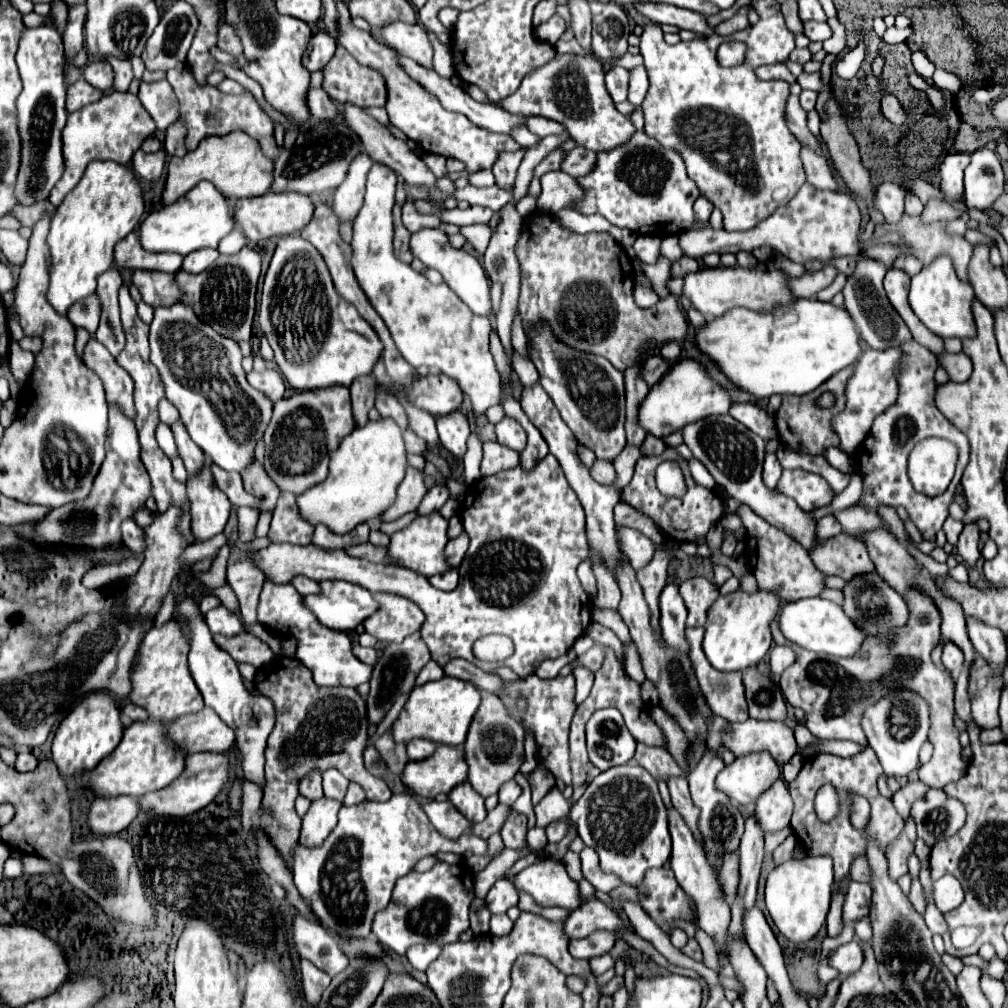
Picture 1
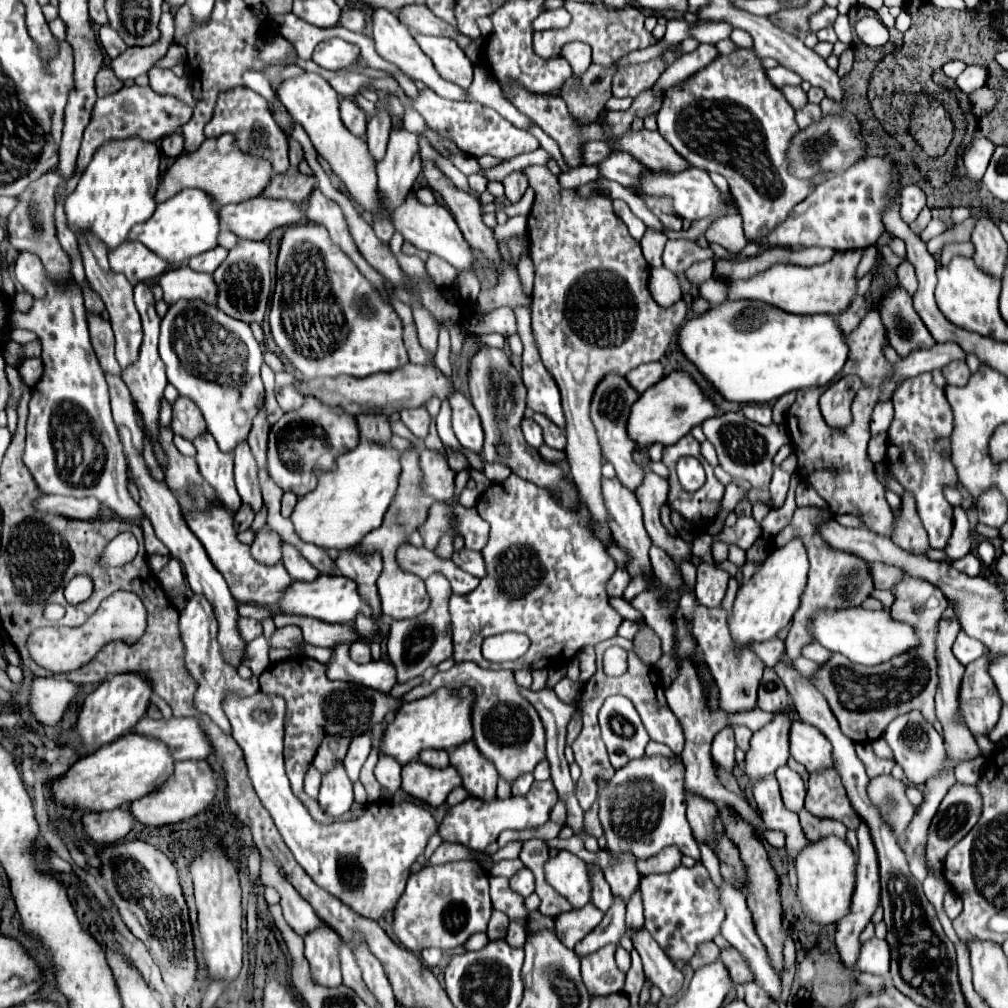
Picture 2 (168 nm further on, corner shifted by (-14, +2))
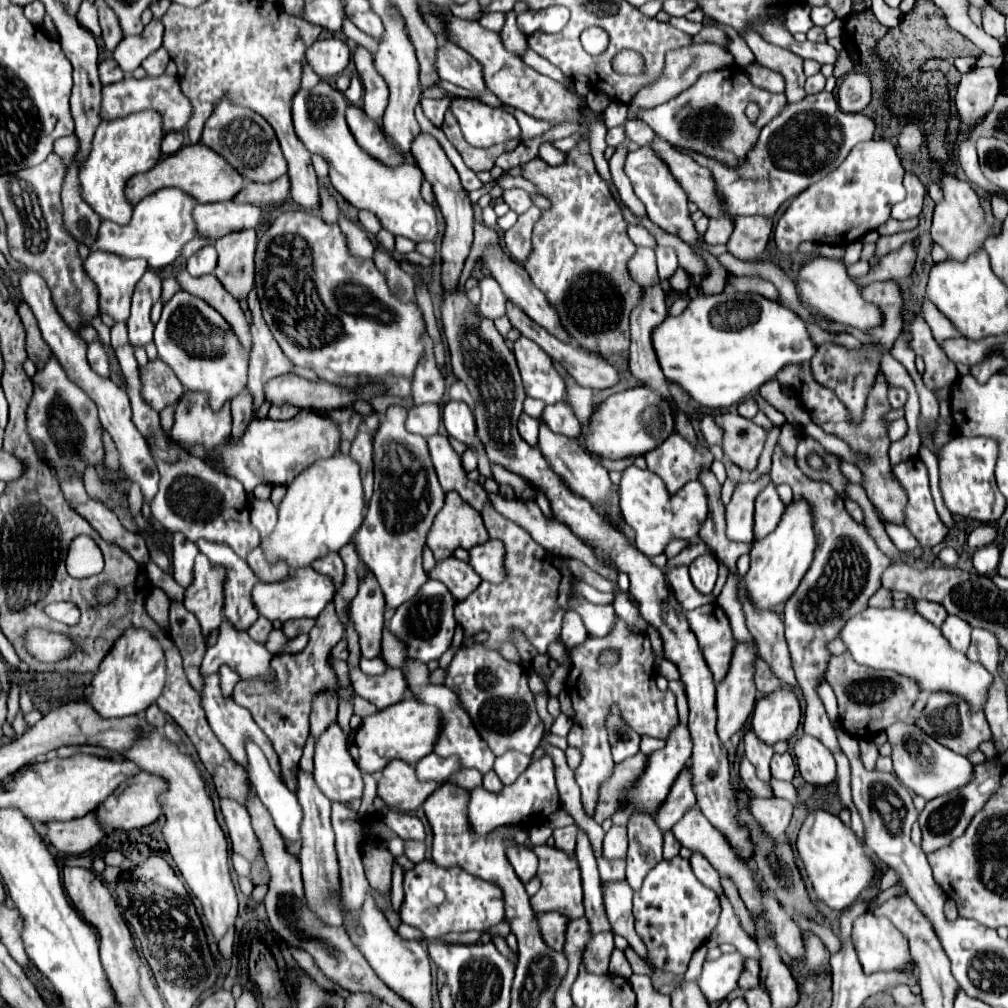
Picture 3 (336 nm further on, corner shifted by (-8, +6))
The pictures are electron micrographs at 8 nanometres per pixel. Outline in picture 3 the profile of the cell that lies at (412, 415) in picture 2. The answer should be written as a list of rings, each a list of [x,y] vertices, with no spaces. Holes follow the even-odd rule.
[[[422,404],[422,406],[414,406],[412,410],[408,410],[408,418],[406,418],[406,428],[412,434],[420,434],[420,436],[432,436],[438,432],[438,424],[440,424],[440,406],[438,404]]]

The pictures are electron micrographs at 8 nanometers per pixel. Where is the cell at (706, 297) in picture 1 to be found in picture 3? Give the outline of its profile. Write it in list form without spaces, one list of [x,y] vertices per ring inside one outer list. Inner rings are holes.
[[[816,258],[816,260],[804,264],[798,270],[798,274],[794,276],[794,284],[796,284],[800,302],[814,308],[818,314],[822,314],[824,318],[828,318],[832,322],[842,322],[842,324],[854,326],[858,330],[866,330],[866,328],[880,324],[880,310],[876,310],[876,306],[868,306],[864,302],[858,286],[854,284],[844,262],[840,262],[840,260]]]

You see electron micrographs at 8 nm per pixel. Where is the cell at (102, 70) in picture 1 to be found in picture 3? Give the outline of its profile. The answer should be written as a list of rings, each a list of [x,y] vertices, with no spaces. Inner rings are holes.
[[[154,18],[148,24],[148,34],[132,38],[124,36],[122,42],[116,46],[116,50],[112,52],[112,58],[124,72],[134,72],[142,64],[142,60],[146,60],[152,52],[156,52],[162,46],[162,34],[164,34],[164,24]]]

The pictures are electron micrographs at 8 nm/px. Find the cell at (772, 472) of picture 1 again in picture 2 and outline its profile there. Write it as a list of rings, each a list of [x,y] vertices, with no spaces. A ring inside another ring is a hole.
[[[776,468],[774,476],[772,476],[772,482],[770,482],[772,508],[780,508],[784,504],[786,494],[788,494],[788,486],[790,486],[790,474],[784,472],[782,468]]]

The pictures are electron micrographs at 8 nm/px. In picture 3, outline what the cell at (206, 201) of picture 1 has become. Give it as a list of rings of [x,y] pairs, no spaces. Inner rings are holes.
[[[162,188],[134,206],[132,220],[124,226],[116,226],[112,222],[102,222],[100,238],[92,250],[106,250],[124,258],[146,258],[150,268],[164,268],[180,258],[186,242],[198,236],[196,222],[192,216],[196,200],[178,190],[178,188]]]

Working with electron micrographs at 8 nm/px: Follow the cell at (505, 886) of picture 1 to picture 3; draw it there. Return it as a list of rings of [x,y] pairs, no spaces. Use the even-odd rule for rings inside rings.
[[[508,848],[506,856],[516,876],[522,880],[522,884],[528,884],[534,878],[536,868],[538,868],[536,856],[530,852],[530,848]]]

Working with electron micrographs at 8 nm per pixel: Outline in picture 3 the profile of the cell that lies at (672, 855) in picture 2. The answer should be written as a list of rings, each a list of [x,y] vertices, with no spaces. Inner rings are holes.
[[[666,830],[666,832],[664,832],[664,858],[670,860],[670,858],[678,856],[680,848],[682,848],[682,846],[680,846],[680,842],[674,838],[674,834],[672,834],[670,830]]]

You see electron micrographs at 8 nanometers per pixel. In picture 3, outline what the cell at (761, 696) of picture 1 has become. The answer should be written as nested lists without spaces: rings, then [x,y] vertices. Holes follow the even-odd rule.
[[[756,658],[754,662],[754,682],[762,696],[768,696],[780,688],[780,682],[774,678],[774,674],[770,672],[768,664],[762,658]]]

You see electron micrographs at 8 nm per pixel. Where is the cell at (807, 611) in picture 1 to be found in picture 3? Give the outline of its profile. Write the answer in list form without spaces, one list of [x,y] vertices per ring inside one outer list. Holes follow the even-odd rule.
[[[866,608],[844,624],[838,638],[858,664],[874,670],[896,670],[898,674],[908,674],[908,678],[916,678],[926,692],[948,690],[964,698],[974,710],[984,708],[992,676],[982,666],[976,666],[976,662],[970,662],[964,654],[952,650],[942,632],[914,610]]]

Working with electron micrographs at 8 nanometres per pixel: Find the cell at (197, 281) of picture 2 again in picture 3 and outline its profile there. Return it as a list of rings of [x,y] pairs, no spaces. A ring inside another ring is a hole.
[[[180,270],[176,276],[174,276],[180,284],[182,290],[202,298],[204,302],[208,302],[214,310],[218,310],[236,330],[242,346],[246,350],[250,350],[250,330],[248,330],[248,324],[246,324],[246,318],[244,318],[244,312],[240,308],[240,304],[224,290],[224,286],[220,286],[220,282],[216,282],[214,274],[204,274],[204,276],[190,276],[186,270]]]

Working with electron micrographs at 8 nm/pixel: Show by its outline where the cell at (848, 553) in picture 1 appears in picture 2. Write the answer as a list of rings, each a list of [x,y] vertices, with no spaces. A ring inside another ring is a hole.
[[[872,562],[870,564],[872,576],[874,576],[874,586],[878,590],[892,590],[898,584],[898,578],[902,578],[902,570],[882,564],[882,562]]]

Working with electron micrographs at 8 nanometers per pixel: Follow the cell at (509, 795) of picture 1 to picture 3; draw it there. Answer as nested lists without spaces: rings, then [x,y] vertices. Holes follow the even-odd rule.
[[[508,752],[508,754],[502,754],[500,758],[496,758],[494,770],[496,770],[498,778],[502,780],[502,784],[508,786],[528,768],[528,764],[530,764],[530,756]]]

